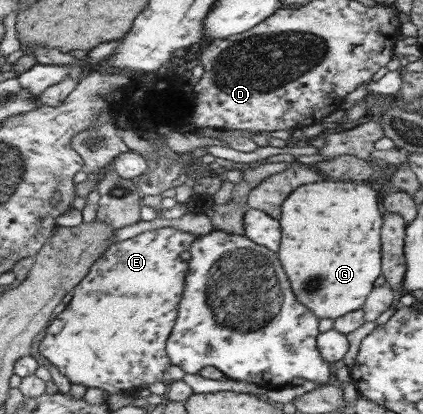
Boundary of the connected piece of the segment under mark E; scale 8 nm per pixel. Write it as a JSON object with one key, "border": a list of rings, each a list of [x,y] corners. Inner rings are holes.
{"border":[[[158,227],[154,230],[142,231],[141,234],[132,238],[114,242],[91,267],[88,277],[74,289],[74,301],[68,305],[68,309],[65,308],[60,314],[55,316],[54,322],[49,326],[49,330],[45,332],[44,338],[39,345],[41,356],[47,358],[50,364],[54,365],[70,384],[80,384],[86,389],[90,387],[98,388],[108,393],[108,395],[122,394],[128,389],[140,388],[140,385],[148,388],[153,383],[160,382],[165,384],[168,382],[166,369],[173,364],[167,351],[167,344],[180,314],[181,301],[183,295],[185,295],[187,275],[189,275],[189,260],[180,259],[180,255],[184,251],[190,252],[193,243],[198,238],[198,234],[185,232],[177,227]]]}

